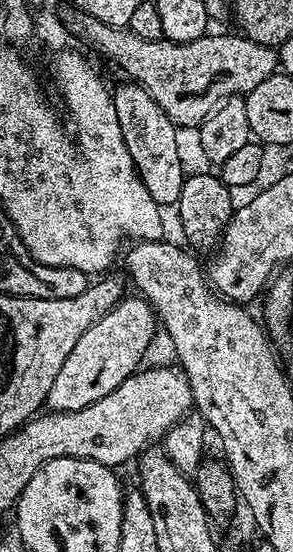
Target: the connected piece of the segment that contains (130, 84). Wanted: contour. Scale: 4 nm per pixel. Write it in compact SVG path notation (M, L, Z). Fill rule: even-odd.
M124 80L120 87L115 87L112 99L114 112L118 112L118 124L122 128L122 140L126 140L130 160L134 160L134 168L142 184L146 184L146 192L154 196L161 208L175 207L178 196L182 196L182 184L186 177L186 169L180 163L180 142L176 139L178 128L170 116L158 108L154 96L131 80Z

